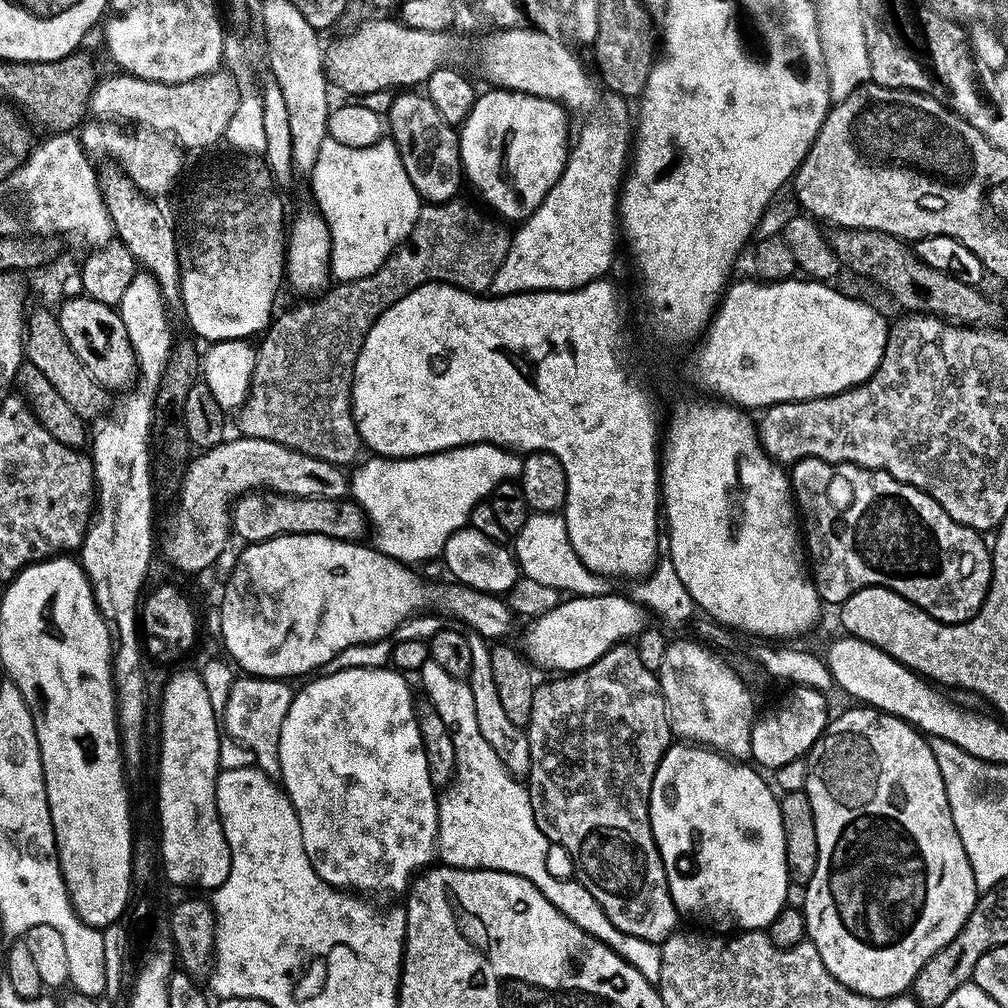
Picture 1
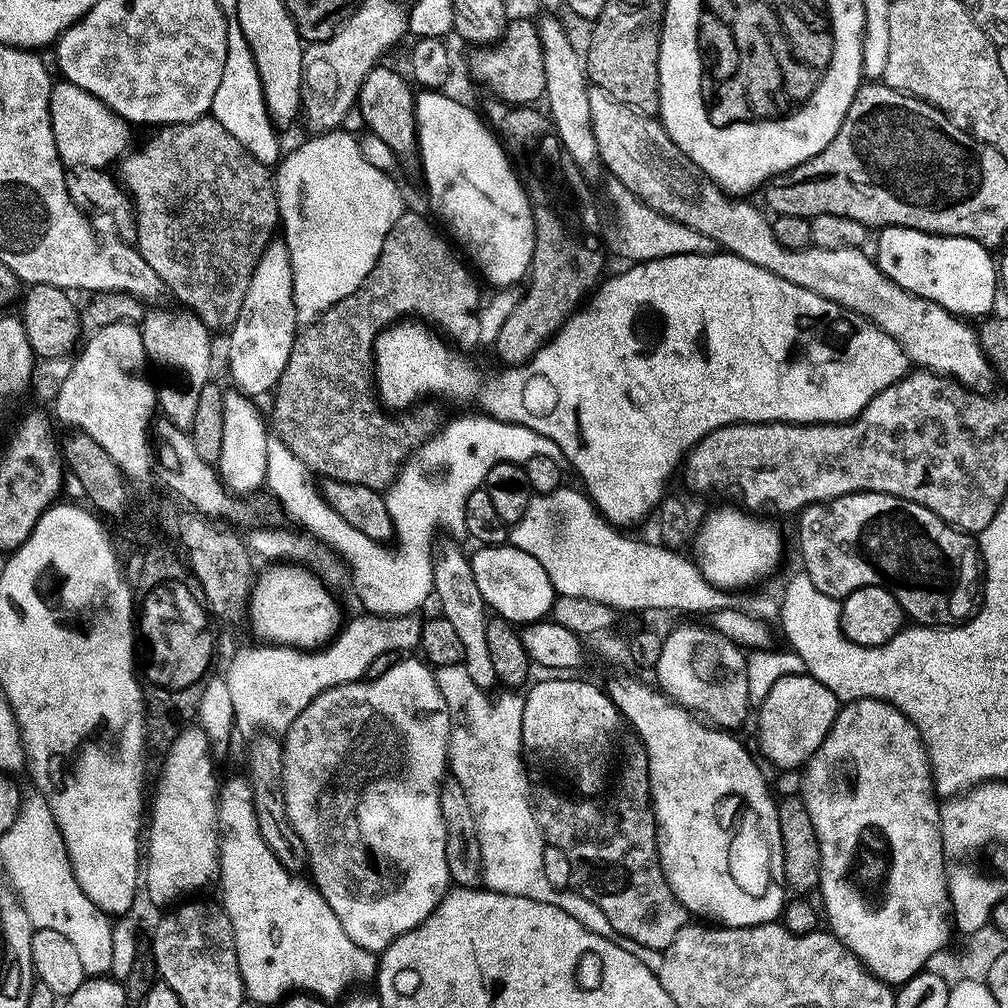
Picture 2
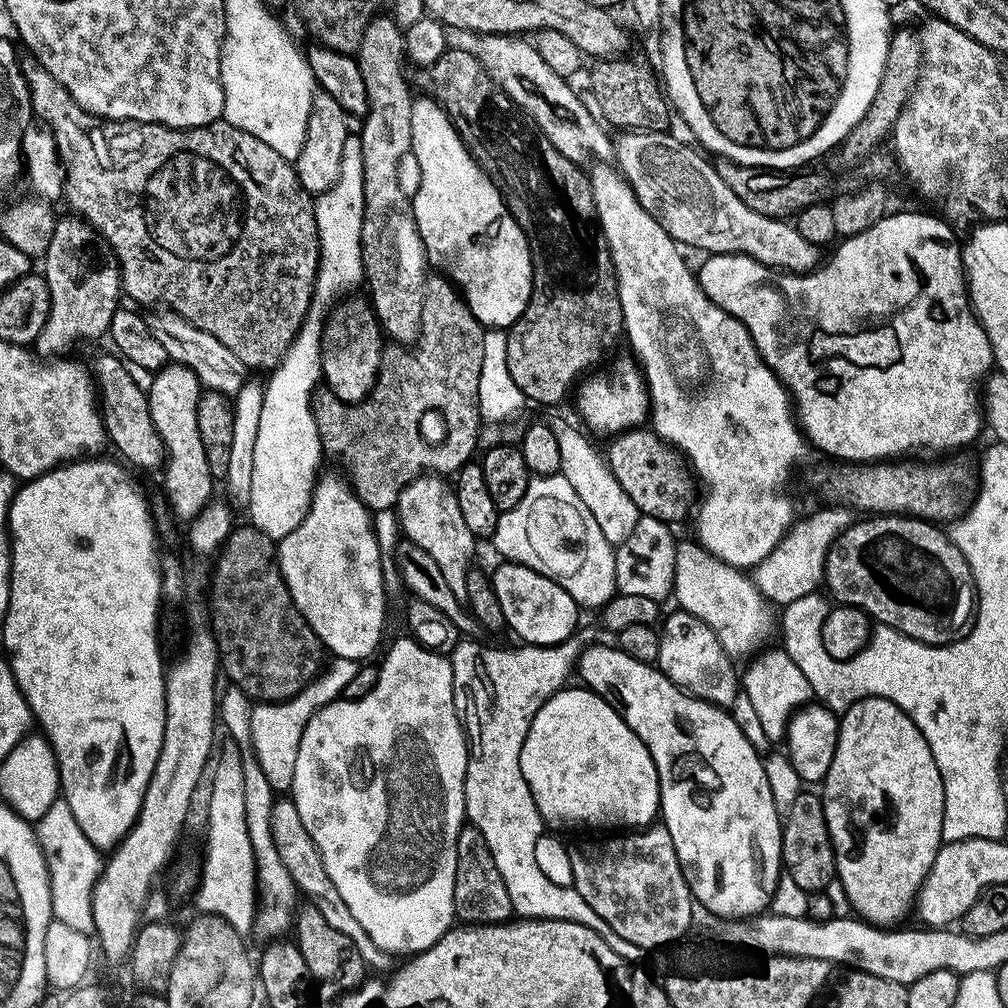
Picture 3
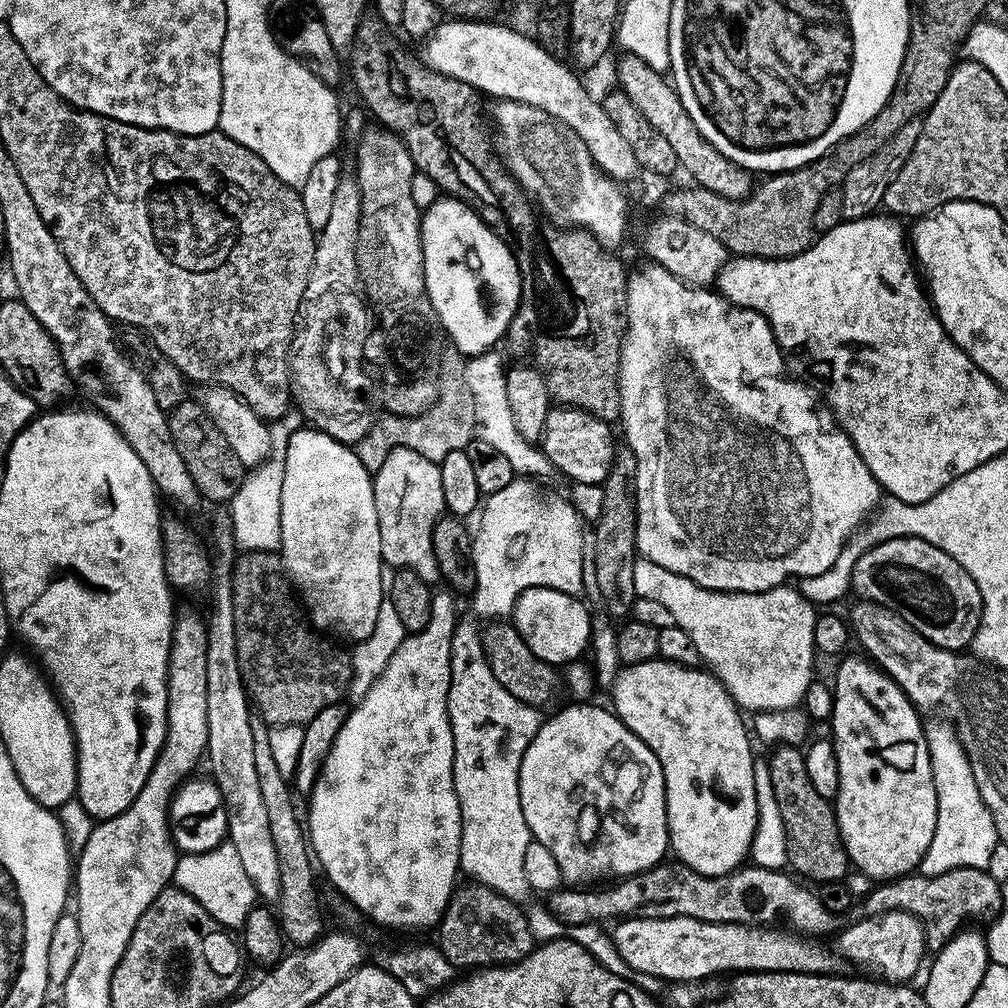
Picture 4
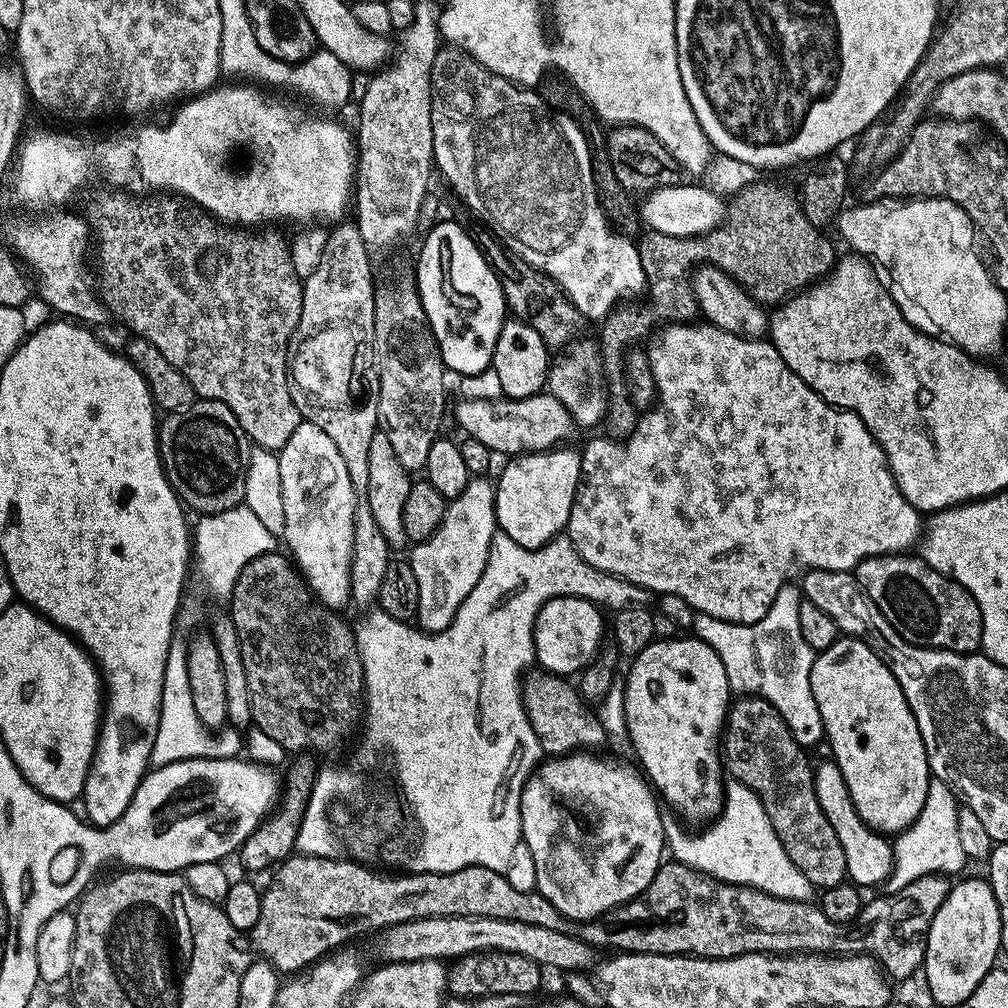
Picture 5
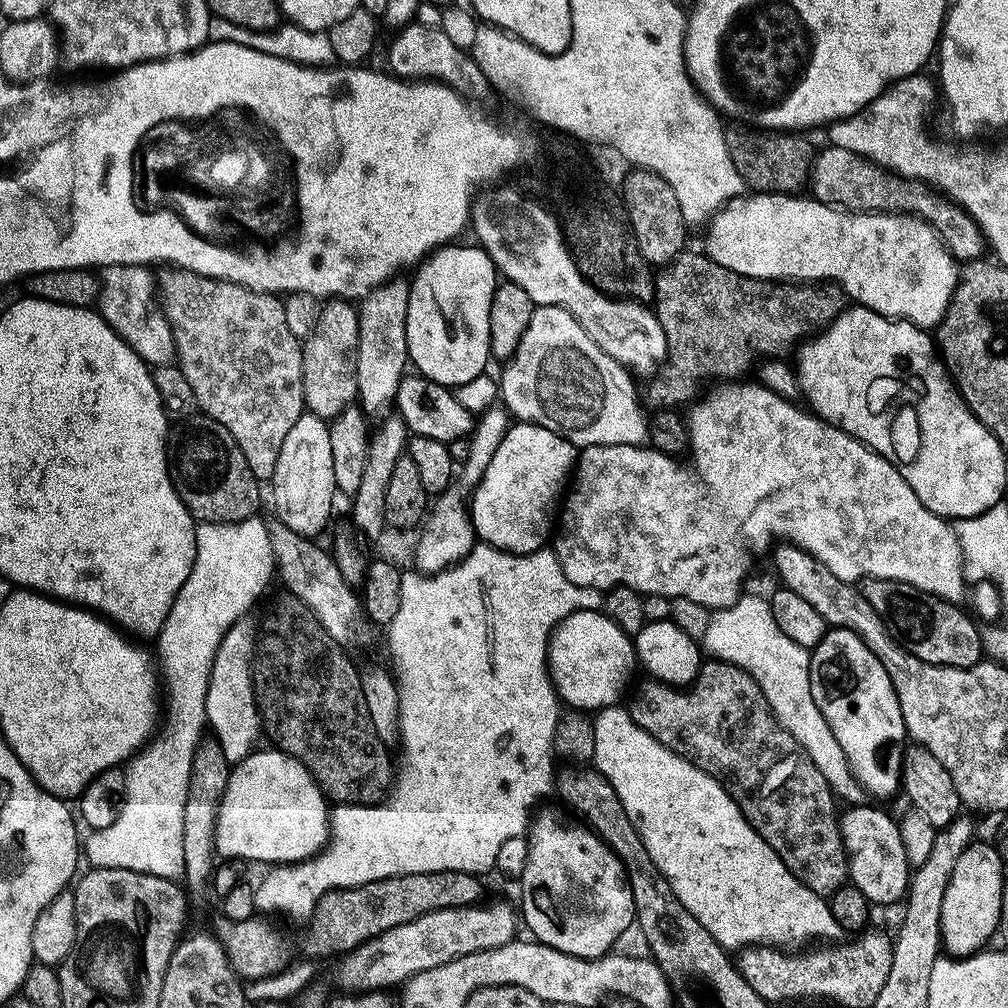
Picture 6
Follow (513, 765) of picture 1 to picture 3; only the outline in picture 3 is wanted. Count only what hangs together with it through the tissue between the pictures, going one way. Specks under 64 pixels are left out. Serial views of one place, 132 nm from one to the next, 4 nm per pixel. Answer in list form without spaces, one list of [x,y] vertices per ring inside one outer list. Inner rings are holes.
[[[423,474],[406,486],[399,500],[399,512],[400,524],[408,535],[405,537],[411,543],[427,550],[430,558],[438,562],[438,570],[442,570],[446,582],[450,582],[450,590],[454,590],[454,594],[461,602],[467,601],[466,582],[468,573],[473,567],[472,551],[478,544],[478,537],[462,519],[462,509],[458,507],[455,487],[439,475]]]

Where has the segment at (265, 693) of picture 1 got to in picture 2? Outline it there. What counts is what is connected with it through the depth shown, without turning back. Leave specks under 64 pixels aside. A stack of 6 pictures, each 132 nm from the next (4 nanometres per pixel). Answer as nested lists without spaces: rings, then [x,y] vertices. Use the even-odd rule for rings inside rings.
[[[264,734],[259,737],[256,745],[251,745],[252,761],[248,768],[252,771],[252,805],[260,826],[262,838],[270,846],[276,857],[293,874],[300,874],[309,867],[308,851],[302,838],[294,830],[290,822],[290,814],[286,810],[286,758],[283,743],[275,735]],[[277,740],[277,741],[276,741]],[[304,868],[304,869],[303,869]]]

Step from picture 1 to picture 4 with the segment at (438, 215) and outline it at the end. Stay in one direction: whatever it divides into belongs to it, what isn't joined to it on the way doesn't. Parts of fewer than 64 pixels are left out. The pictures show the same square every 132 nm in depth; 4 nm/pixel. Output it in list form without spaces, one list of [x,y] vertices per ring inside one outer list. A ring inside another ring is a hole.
[[[449,381],[441,389],[441,397],[437,405],[425,415],[419,417],[393,416],[391,414],[379,417],[368,432],[364,446],[357,452],[360,460],[368,471],[375,474],[386,464],[386,459],[398,448],[414,449],[423,457],[429,457],[436,464],[441,464],[452,453],[467,451],[469,445],[477,437],[477,406],[474,394],[465,381]]]

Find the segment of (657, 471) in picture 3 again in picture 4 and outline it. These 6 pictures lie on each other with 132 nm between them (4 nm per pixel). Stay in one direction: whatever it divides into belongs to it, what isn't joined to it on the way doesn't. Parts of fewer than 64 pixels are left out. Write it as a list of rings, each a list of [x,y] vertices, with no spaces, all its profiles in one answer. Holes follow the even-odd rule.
[[[553,407],[546,422],[542,451],[557,473],[572,480],[573,485],[602,486],[607,482],[611,472],[618,445],[618,440],[612,437],[612,432],[608,428],[611,427],[605,421],[580,408]]]

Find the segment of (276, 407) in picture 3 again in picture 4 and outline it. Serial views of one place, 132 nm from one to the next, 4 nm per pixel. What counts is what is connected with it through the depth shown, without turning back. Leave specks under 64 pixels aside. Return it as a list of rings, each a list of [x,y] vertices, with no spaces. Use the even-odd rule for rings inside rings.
[[[289,414],[275,421],[272,430],[272,455],[259,468],[249,471],[244,484],[230,505],[232,532],[244,552],[280,552],[280,515],[282,514],[282,482],[286,474],[288,443],[295,432],[301,431],[301,417]]]

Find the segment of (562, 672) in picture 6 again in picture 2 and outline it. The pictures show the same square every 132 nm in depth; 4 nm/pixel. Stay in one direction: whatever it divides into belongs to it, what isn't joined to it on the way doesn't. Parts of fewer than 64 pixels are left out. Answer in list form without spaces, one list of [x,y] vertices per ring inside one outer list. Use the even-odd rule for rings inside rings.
[[[484,546],[479,551],[470,560],[474,582],[478,582],[482,598],[499,619],[509,620],[514,626],[527,626],[551,617],[558,593],[538,558],[530,558],[530,554],[511,546]]]

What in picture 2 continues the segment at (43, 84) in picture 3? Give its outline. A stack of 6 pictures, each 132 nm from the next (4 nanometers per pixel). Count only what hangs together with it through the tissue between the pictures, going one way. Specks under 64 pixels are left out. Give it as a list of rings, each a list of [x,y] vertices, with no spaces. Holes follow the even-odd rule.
[[[214,118],[195,120],[193,124],[164,126],[159,129],[159,132],[160,136],[154,137],[149,144],[142,145],[140,149],[137,147],[135,150],[129,151],[119,165],[119,168],[121,168],[118,176],[122,181],[122,188],[124,192],[131,197],[135,207],[137,238],[139,240],[138,248],[140,252],[143,253],[145,261],[148,262],[168,284],[171,295],[175,297],[176,300],[177,298],[180,299],[181,302],[185,304],[183,307],[187,309],[189,313],[195,313],[196,317],[200,319],[208,329],[217,330],[217,328],[225,328],[225,330],[231,330],[238,322],[239,314],[242,313],[243,300],[247,296],[252,275],[255,274],[260,259],[269,244],[273,243],[275,236],[272,235],[274,235],[275,232],[277,235],[278,229],[282,224],[280,198],[278,189],[274,183],[273,173],[270,171],[269,165],[255,160],[246,150],[246,146],[242,146],[242,142],[238,142],[238,138],[234,138],[234,134],[230,134],[230,130],[226,130],[226,126],[222,126],[222,122],[218,122]]]

